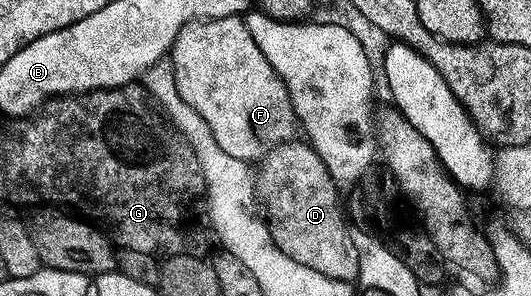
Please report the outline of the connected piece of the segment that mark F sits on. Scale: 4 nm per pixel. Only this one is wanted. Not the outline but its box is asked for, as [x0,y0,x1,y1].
[171,16,298,163]

